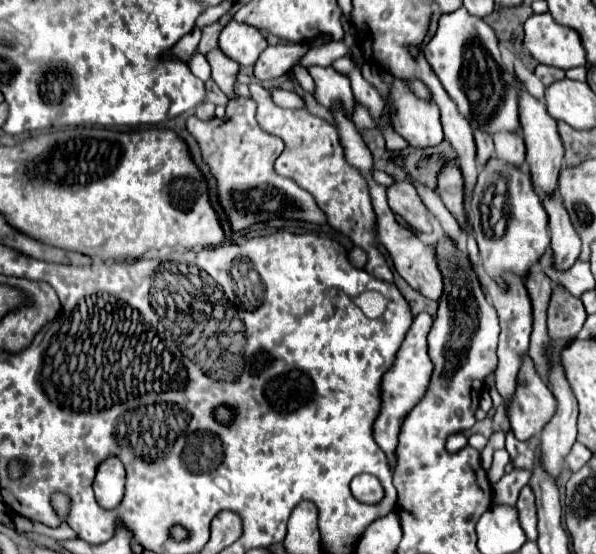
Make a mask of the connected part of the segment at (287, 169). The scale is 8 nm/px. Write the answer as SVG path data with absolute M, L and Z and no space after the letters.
M251 84L251 98L257 102L257 122L259 126L285 140L283 154L275 160L277 174L295 180L301 188L313 194L321 210L327 214L329 224L347 235L355 245L363 248L368 254L365 270L372 276L387 282L393 282L393 273L384 256L378 249L376 241L376 216L365 179L360 172L347 164L343 146L335 126L309 114L307 110L285 110L273 104L269 90L261 84Z

